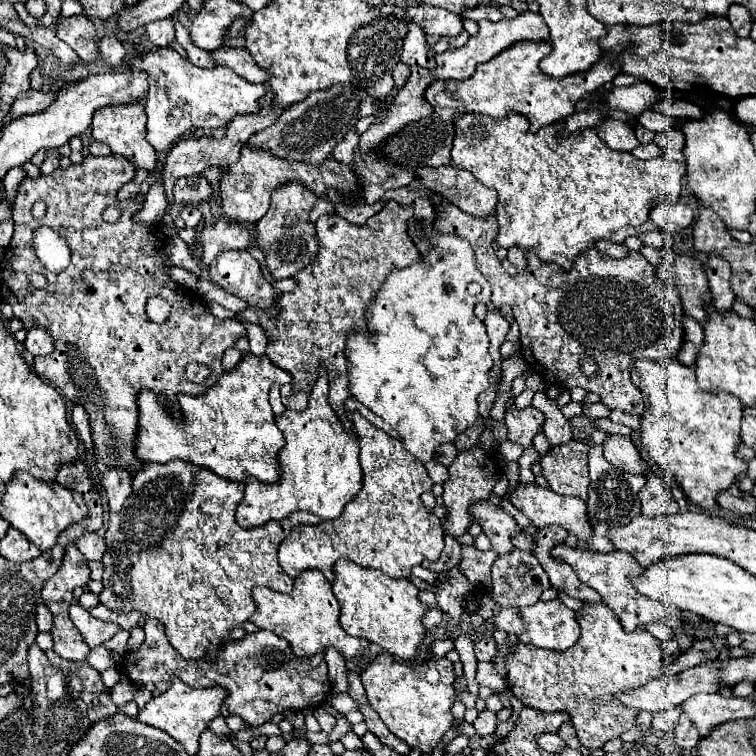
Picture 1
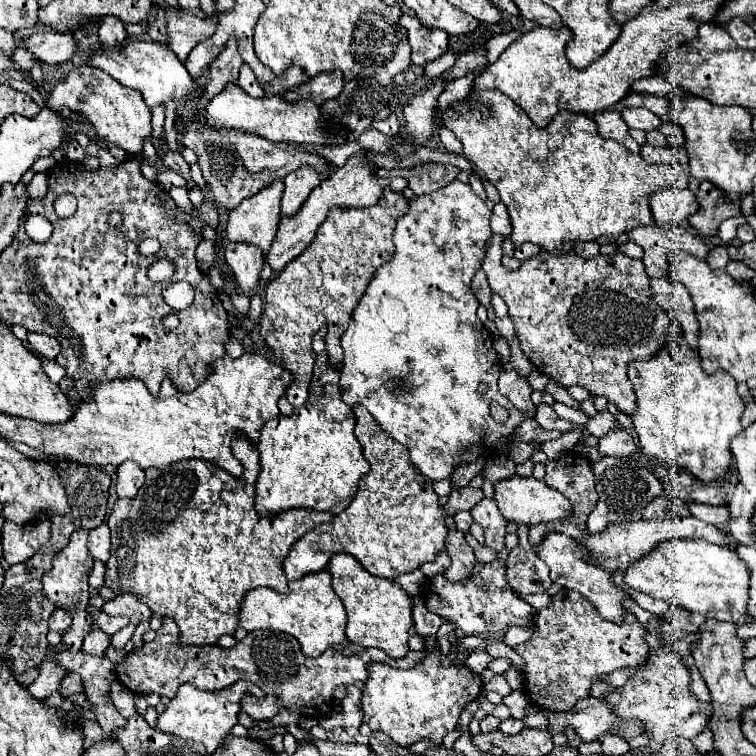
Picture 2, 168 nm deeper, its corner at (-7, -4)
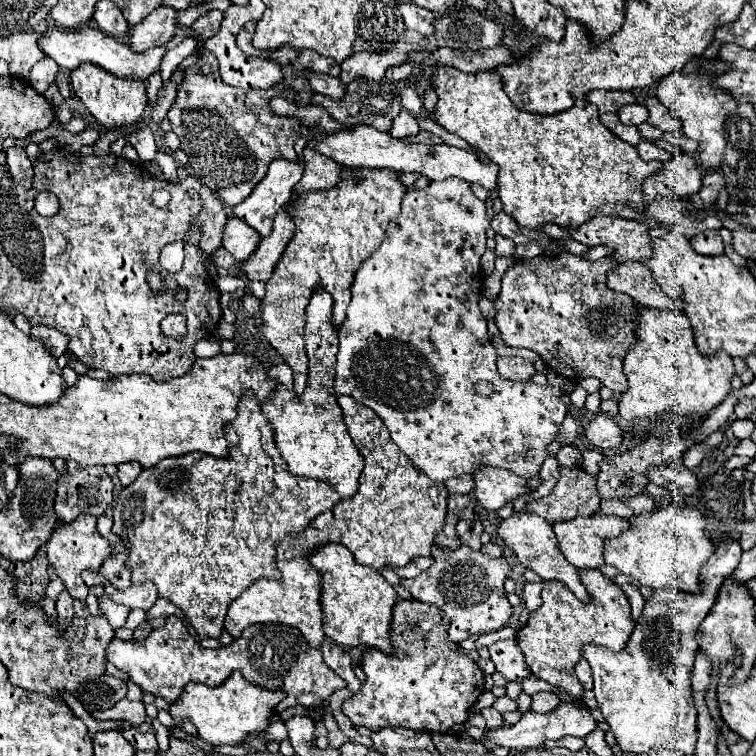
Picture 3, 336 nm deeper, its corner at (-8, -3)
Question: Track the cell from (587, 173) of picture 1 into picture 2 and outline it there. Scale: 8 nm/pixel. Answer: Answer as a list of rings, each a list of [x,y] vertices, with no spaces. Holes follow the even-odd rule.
[[[490,90],[490,92],[478,92],[478,100],[488,104],[488,112],[478,112],[478,110],[472,110],[468,114],[458,114],[456,110],[448,108],[442,118],[444,118],[444,124],[456,134],[456,138],[462,142],[462,156],[476,166],[478,172],[482,172],[494,186],[496,190],[500,192],[500,200],[506,204],[508,208],[508,214],[510,214],[510,220],[512,220],[512,234],[510,234],[510,240],[512,244],[518,248],[520,244],[524,242],[532,242],[532,244],[538,244],[542,250],[546,252],[572,252],[574,244],[578,242],[588,242],[588,240],[598,240],[602,236],[612,236],[612,238],[618,238],[622,234],[626,234],[630,228],[640,228],[640,226],[648,226],[650,224],[656,224],[654,216],[652,216],[652,208],[648,206],[648,198],[652,192],[660,190],[660,188],[688,188],[688,176],[686,176],[686,170],[680,166],[680,164],[664,164],[664,166],[648,166],[640,154],[632,154],[628,152],[626,148],[622,148],[618,142],[614,140],[606,140],[598,134],[598,128],[596,128],[596,122],[592,118],[586,118],[584,114],[572,114],[572,112],[562,112],[558,116],[554,116],[554,120],[546,126],[546,128],[538,128],[532,124],[532,120],[528,118],[528,114],[514,102],[510,100],[508,96],[504,96],[500,90]]]

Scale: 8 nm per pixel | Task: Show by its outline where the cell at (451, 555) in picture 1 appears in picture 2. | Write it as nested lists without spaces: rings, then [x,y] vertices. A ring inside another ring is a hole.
[[[440,552],[434,562],[424,564],[420,570],[422,570],[428,578],[432,578],[432,576],[436,576],[436,574],[444,574],[448,568],[450,568],[450,556],[448,556],[446,552]]]

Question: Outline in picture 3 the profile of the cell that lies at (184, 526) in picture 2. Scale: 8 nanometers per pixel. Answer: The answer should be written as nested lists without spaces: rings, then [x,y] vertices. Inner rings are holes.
[[[247,391],[237,407],[237,415],[235,419],[231,419],[225,425],[225,433],[227,440],[229,439],[229,455],[227,457],[213,457],[213,455],[203,455],[203,453],[185,453],[181,457],[167,457],[163,461],[159,461],[155,467],[151,469],[143,469],[141,475],[135,479],[135,483],[127,485],[121,489],[117,505],[113,509],[113,533],[119,535],[123,541],[129,541],[129,567],[131,567],[131,581],[133,583],[143,583],[143,581],[153,581],[159,589],[159,595],[169,599],[171,603],[175,603],[189,619],[189,623],[197,629],[197,633],[201,637],[213,637],[217,639],[223,633],[223,621],[227,615],[227,605],[239,595],[243,593],[253,581],[265,577],[265,579],[279,579],[281,573],[275,567],[275,543],[279,543],[287,533],[299,533],[303,531],[319,513],[329,511],[337,501],[339,501],[339,493],[329,485],[329,483],[319,483],[315,479],[299,479],[295,475],[291,475],[287,471],[287,463],[283,463],[277,447],[275,447],[275,437],[271,431],[271,423],[269,419],[261,413],[261,403],[255,399],[253,391]]]

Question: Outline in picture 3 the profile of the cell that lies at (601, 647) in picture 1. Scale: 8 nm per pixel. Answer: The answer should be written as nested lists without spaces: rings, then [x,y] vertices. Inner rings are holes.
[[[579,569],[579,575],[589,593],[589,603],[575,599],[575,595],[559,581],[543,581],[543,603],[537,611],[533,611],[527,625],[517,633],[517,645],[521,647],[525,663],[533,675],[565,689],[573,699],[583,697],[583,685],[579,683],[573,669],[575,663],[583,657],[581,647],[585,643],[597,643],[613,651],[621,651],[635,627],[629,601],[613,579],[607,579],[599,569]]]

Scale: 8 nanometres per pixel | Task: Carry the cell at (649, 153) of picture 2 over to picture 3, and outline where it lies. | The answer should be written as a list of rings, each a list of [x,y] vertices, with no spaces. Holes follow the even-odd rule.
[[[645,139],[637,145],[637,153],[639,153],[639,157],[641,157],[643,161],[651,161],[651,159],[655,159],[655,161],[665,163],[665,161],[671,157],[665,149],[661,149],[661,147],[657,147],[655,143],[645,141]]]

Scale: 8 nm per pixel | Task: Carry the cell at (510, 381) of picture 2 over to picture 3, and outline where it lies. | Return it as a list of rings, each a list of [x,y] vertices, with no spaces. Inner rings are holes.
[[[515,355],[497,357],[497,369],[503,379],[519,379],[519,381],[529,381],[531,375],[535,373],[535,367],[531,361]]]

